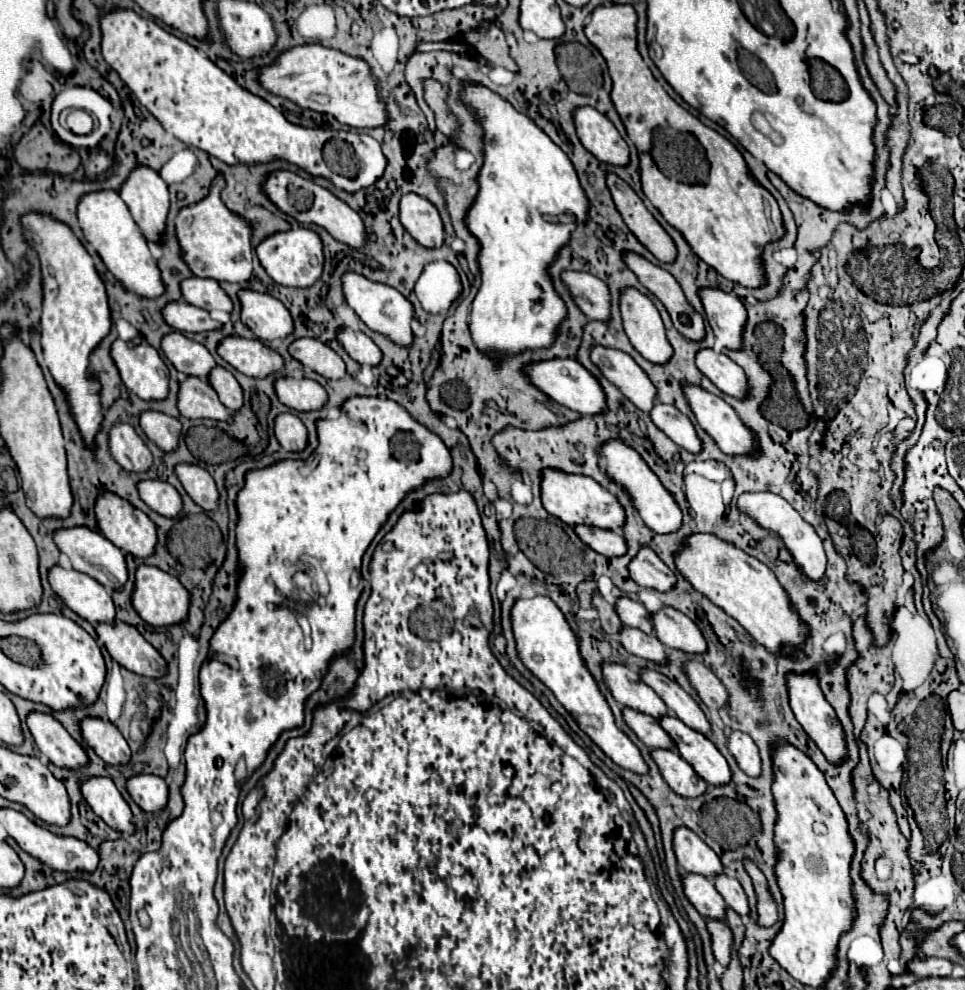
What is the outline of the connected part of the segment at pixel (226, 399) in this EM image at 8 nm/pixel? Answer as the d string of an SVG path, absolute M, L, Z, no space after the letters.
M216 367L212 369L212 373L208 373L206 379L218 393L224 407L236 411L242 405L242 389L230 371L226 371L224 367Z

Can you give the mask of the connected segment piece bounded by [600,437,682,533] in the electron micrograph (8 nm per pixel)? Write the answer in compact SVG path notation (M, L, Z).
M614 437L604 443L604 449L600 449L600 459L604 461L604 473L608 475L608 479L618 483L630 495L632 505L636 507L642 521L652 531L670 533L680 527L682 511L680 511L678 503L674 501L672 493L668 493L668 489L664 489L664 485L660 485L660 479L656 477L656 473L652 473L652 469L648 469L646 461L640 457L640 453L636 453L636 449L632 449L628 443L620 441L620 437Z

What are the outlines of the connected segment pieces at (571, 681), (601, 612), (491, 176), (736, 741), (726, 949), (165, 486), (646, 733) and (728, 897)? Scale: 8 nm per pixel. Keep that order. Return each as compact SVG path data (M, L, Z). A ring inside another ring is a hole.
M536 595L532 599L516 599L510 611L510 621L512 621L512 633L514 633L518 657L554 693L554 697L562 703L562 707L576 719L578 727L616 765L630 769L634 773L646 773L648 767L638 747L616 727L604 695L598 691L596 681L588 673L578 653L578 639L574 631L568 627L562 611L554 605L554 601L546 595Z
M594 593L594 595L592 595L592 607L598 611L598 623L600 623L600 627L602 627L608 635L618 635L622 623L620 623L620 619L618 619L618 615L614 613L614 607L612 607L610 603L606 603L600 593Z
M460 81L460 101L472 109L478 125L484 129L484 165L476 177L478 193L472 205L466 211L464 223L468 231L478 239L478 269L482 285L472 301L470 313L470 331L478 347L500 347L508 351L550 347L556 335L556 327L566 317L566 307L556 295L546 267L554 261L558 243L558 221L546 221L558 213L572 215L578 223L586 221L588 199L580 181L576 177L574 165L568 155L524 113L512 107L510 101L504 101L498 93L474 81Z
M732 731L730 735L726 735L726 747L746 775L750 775L750 777L760 775L758 747L754 745L754 741L746 733Z
M712 917L706 919L706 927L708 927L708 933L710 933L714 959L722 967L726 967L728 965L728 959L730 959L730 929L726 927L724 921L716 921Z
M146 479L146 481L138 481L136 489L140 493L140 499L152 511L166 515L166 517L178 517L180 515L182 499L170 483L164 483L158 479Z
M622 709L622 717L628 723L628 727L636 733L638 739L642 739L644 745L648 745L650 749L672 749L674 743L670 739L670 735L658 725L658 721L654 717L648 717L646 713L636 713L636 709Z
M726 871L720 873L720 877L712 877L716 891L724 897L724 901L728 903L728 907L732 907L736 913L740 915L748 915L748 901L746 901L746 893L742 889L742 885L738 883L738 879L730 877Z

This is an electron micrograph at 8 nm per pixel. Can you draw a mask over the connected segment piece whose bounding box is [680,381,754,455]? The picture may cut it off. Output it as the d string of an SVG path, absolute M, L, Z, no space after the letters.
M680 381L680 387L700 427L716 441L716 445L724 453L728 455L752 453L754 437L726 401L708 393L706 389L700 389L698 385L688 385L688 381Z

